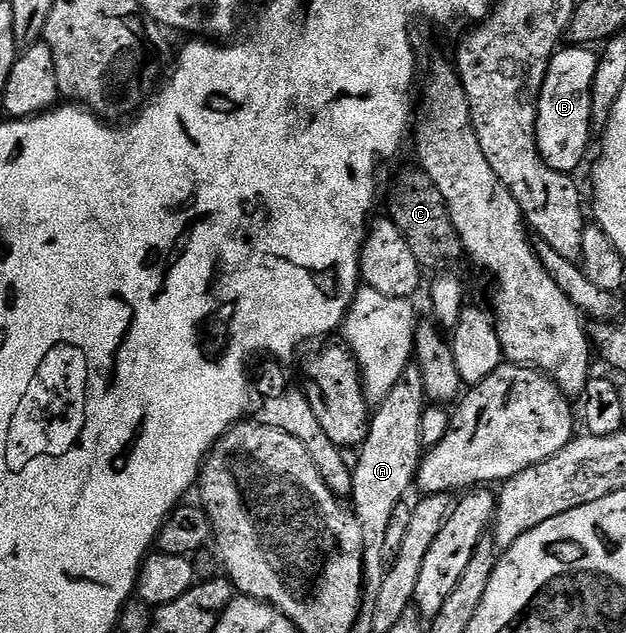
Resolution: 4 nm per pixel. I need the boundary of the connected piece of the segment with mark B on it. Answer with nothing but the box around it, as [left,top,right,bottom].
[535,46,598,174]

